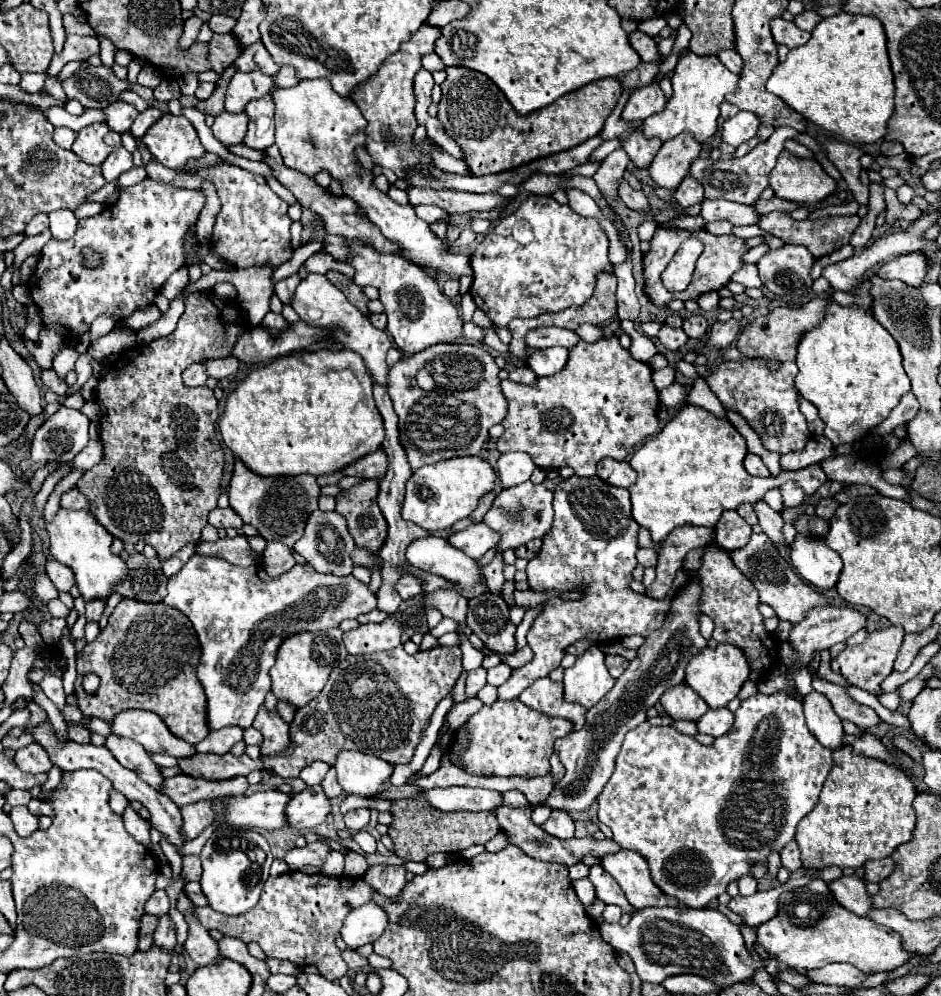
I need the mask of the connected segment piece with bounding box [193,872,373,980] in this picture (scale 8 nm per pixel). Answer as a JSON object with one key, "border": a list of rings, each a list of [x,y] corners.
{"border":[[[287,872],[269,876],[259,904],[247,914],[225,916],[209,906],[197,908],[193,914],[207,930],[219,930],[223,936],[239,938],[245,944],[257,942],[269,958],[289,960],[297,966],[321,966],[321,974],[327,980],[339,980],[347,972],[347,964],[341,958],[341,950],[335,946],[335,936],[347,914],[369,902],[371,894],[373,888],[365,884],[363,878],[329,878],[323,874],[307,876],[301,872]]]}

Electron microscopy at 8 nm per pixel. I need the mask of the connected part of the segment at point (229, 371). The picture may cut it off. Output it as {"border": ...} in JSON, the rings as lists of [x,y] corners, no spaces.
{"border":[[[233,356],[227,358],[217,358],[217,360],[209,360],[207,362],[207,372],[211,378],[215,380],[223,380],[229,376],[235,376],[239,370],[239,360]]]}

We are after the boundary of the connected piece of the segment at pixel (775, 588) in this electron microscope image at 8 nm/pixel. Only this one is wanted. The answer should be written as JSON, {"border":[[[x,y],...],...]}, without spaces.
{"border":[[[751,534],[751,540],[743,548],[731,552],[731,560],[755,584],[755,588],[759,590],[759,600],[773,606],[773,610],[781,620],[789,620],[795,624],[803,620],[803,614],[807,614],[811,606],[829,604],[821,592],[817,592],[811,584],[803,582],[795,574],[793,566],[779,554],[775,546],[771,546],[771,540],[767,538],[767,534]]]}

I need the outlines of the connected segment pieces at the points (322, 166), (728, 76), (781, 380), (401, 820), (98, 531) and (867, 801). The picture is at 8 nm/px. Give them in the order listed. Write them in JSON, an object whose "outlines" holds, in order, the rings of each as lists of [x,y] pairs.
{"outlines":[[[[325,78],[301,80],[293,88],[275,88],[271,92],[275,102],[275,144],[283,156],[283,162],[289,168],[295,168],[303,174],[315,176],[319,170],[329,170],[333,178],[343,182],[343,194],[357,202],[365,210],[367,218],[381,230],[381,234],[399,244],[401,254],[425,270],[445,272],[449,276],[471,274],[471,262],[465,254],[449,252],[449,246],[443,244],[429,228],[425,220],[415,214],[411,204],[401,206],[393,202],[387,194],[373,186],[373,172],[361,168],[353,150],[359,144],[365,144],[365,118],[355,106],[353,100],[343,100]]],[[[687,52],[677,62],[671,82],[673,96],[667,100],[663,112],[653,114],[643,122],[643,134],[647,138],[659,138],[661,142],[667,142],[683,132],[689,132],[697,142],[709,140],[717,132],[719,106],[725,100],[725,94],[733,92],[737,86],[737,74],[729,72],[717,56],[697,56],[693,52]]],[[[749,358],[741,362],[719,364],[705,378],[705,382],[727,410],[737,412],[747,420],[747,424],[759,434],[767,450],[787,454],[787,452],[801,452],[805,444],[811,440],[805,416],[799,412],[797,404],[797,388],[793,384],[795,376],[797,376],[795,362],[783,362],[781,370],[773,372],[763,364],[763,360]]],[[[425,798],[395,800],[391,814],[393,824],[389,826],[389,836],[395,844],[395,854],[403,860],[425,862],[435,852],[461,852],[473,844],[489,842],[499,832],[493,812],[439,812]]],[[[59,510],[53,522],[47,524],[47,532],[51,538],[51,554],[57,562],[69,566],[75,574],[75,586],[79,588],[85,602],[91,600],[107,600],[111,594],[115,594],[115,586],[127,578],[127,566],[121,556],[115,556],[109,546],[113,542],[113,536],[107,534],[107,530],[85,510],[83,512],[71,512],[71,510]]],[[[843,746],[833,752],[833,770],[825,780],[821,790],[819,802],[807,818],[803,818],[797,826],[797,844],[801,850],[801,862],[807,870],[821,870],[825,866],[839,866],[839,868],[861,868],[867,860],[891,856],[891,852],[913,838],[915,828],[915,810],[913,798],[917,790],[913,780],[893,764],[883,760],[875,760],[863,754],[855,754],[851,746]]]]}

